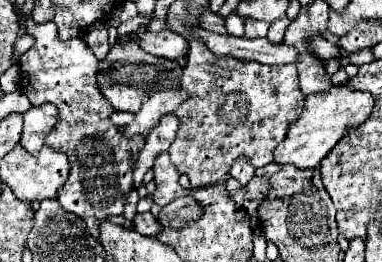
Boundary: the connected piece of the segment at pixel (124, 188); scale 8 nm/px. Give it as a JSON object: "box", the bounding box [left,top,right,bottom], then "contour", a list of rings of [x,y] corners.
{"box":[20,16,146,240],"contour":[[[30,16],[26,28],[26,34],[34,36],[34,44],[20,58],[20,88],[32,104],[50,102],[58,106],[60,120],[46,138],[46,144],[64,152],[70,162],[70,176],[58,190],[58,202],[64,210],[80,216],[90,234],[98,240],[100,224],[124,212],[126,194],[134,188],[132,160],[138,156],[146,140],[126,138],[128,134],[120,134],[120,128],[112,124],[110,116],[116,110],[112,110],[112,104],[96,86],[98,58],[84,40],[72,38],[60,42],[56,24],[36,24]]]}

